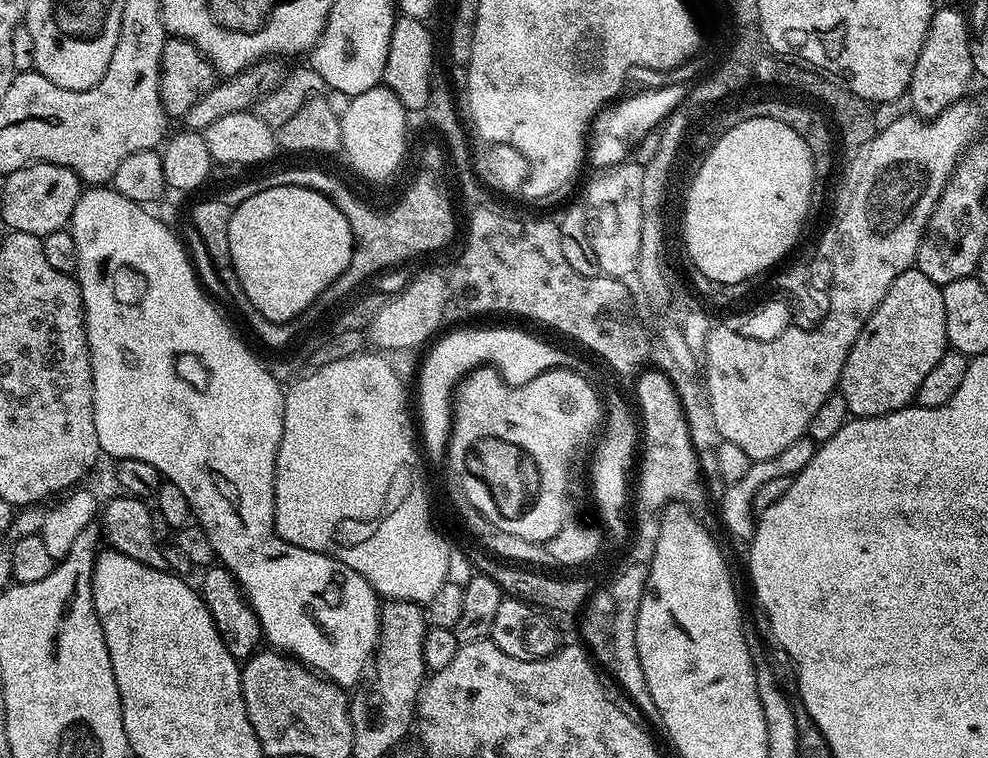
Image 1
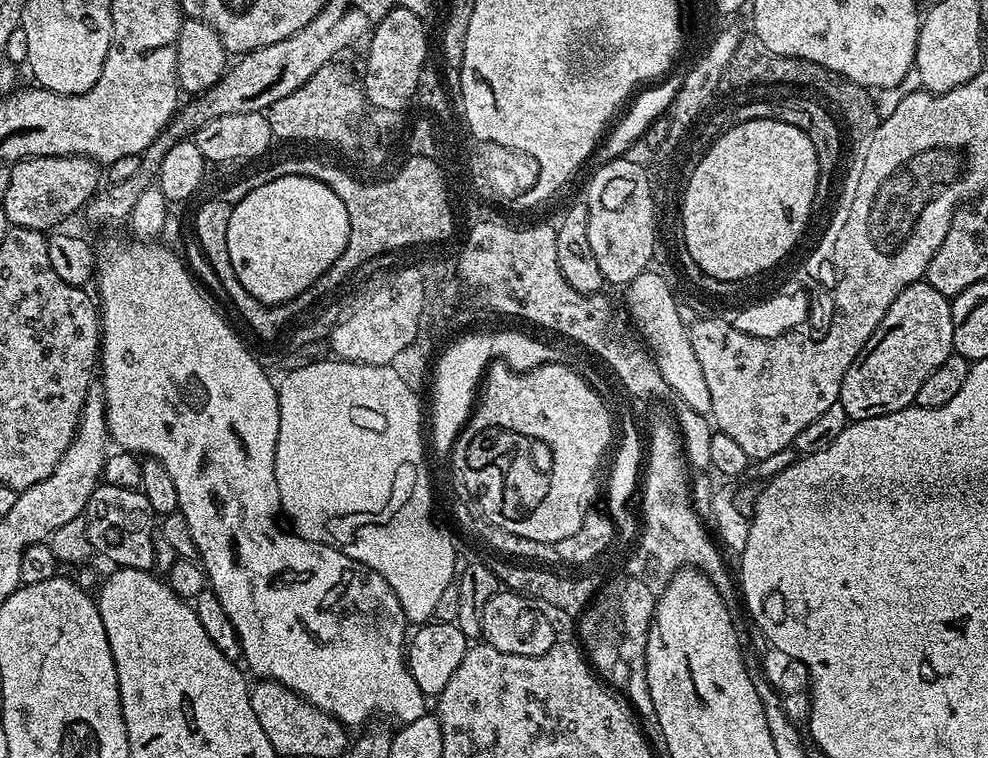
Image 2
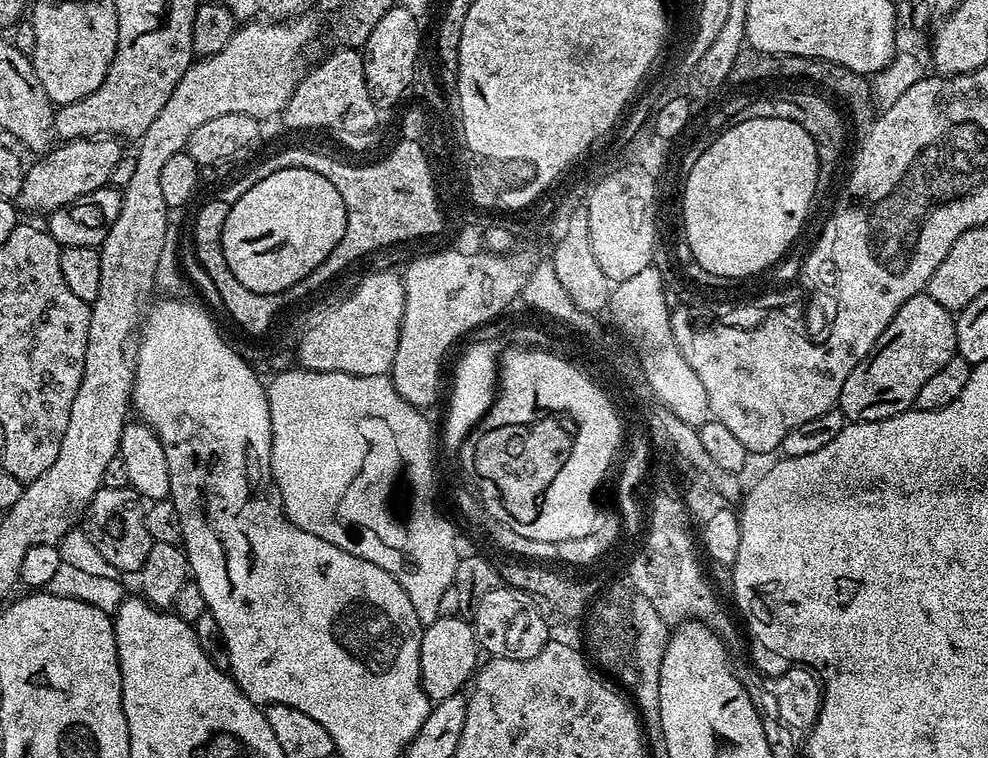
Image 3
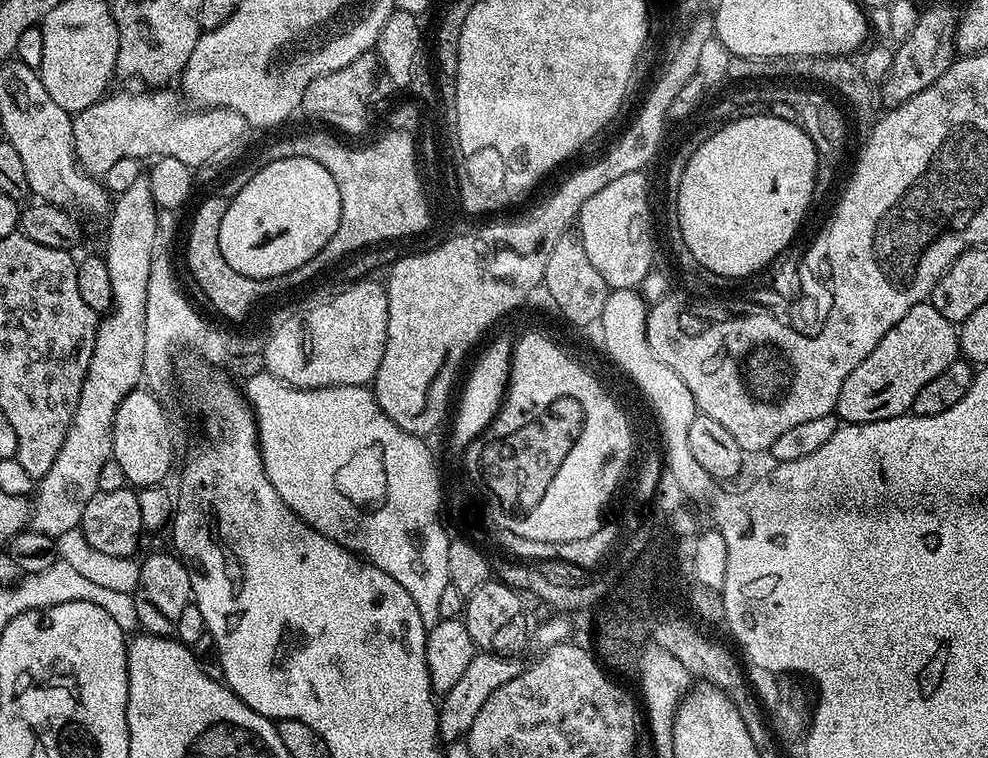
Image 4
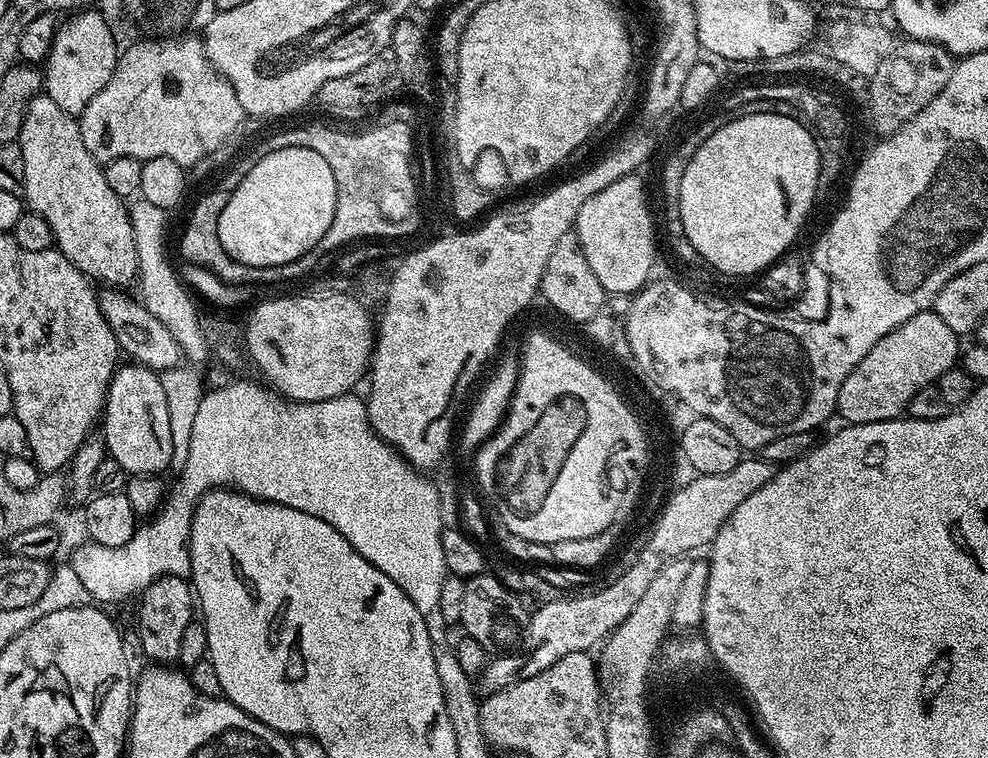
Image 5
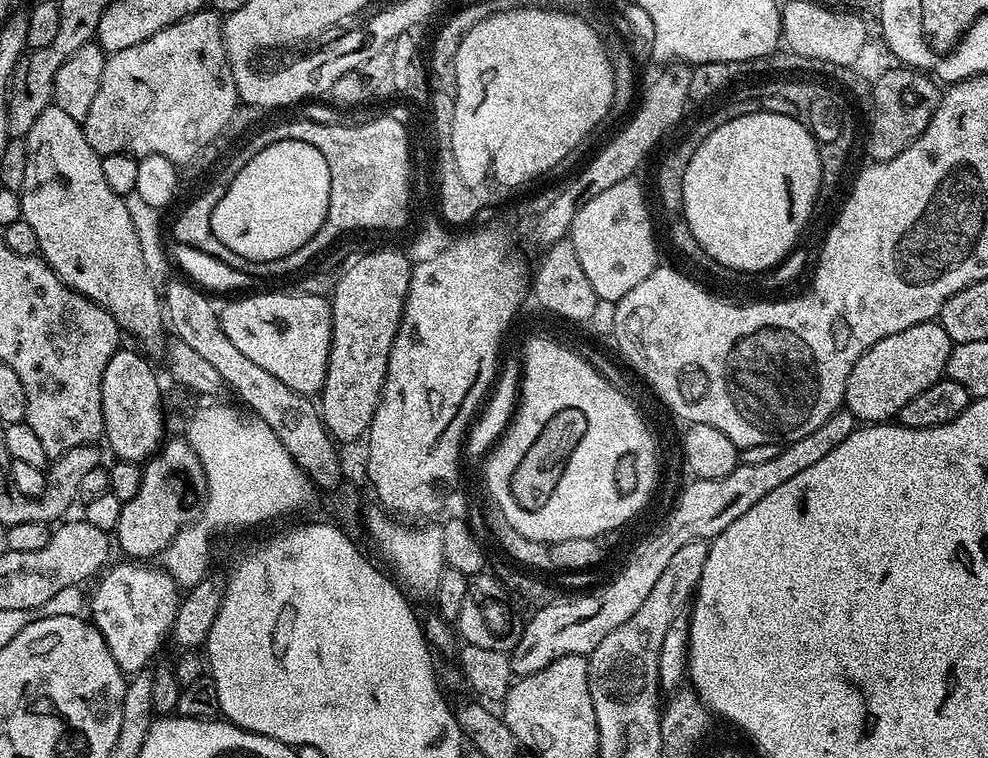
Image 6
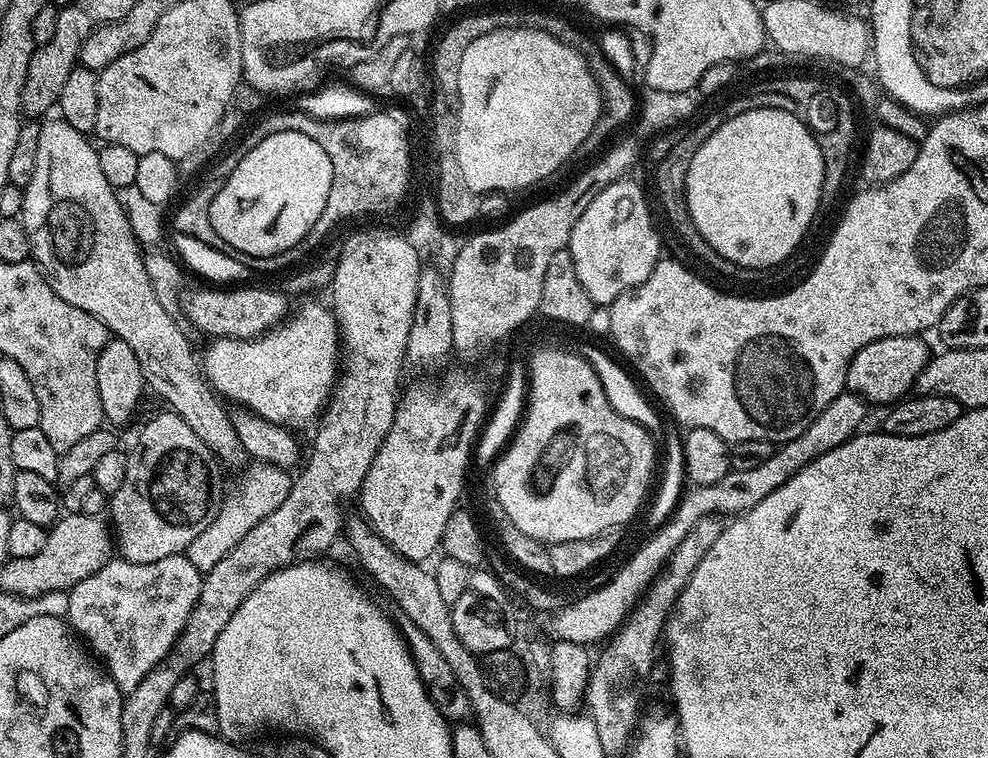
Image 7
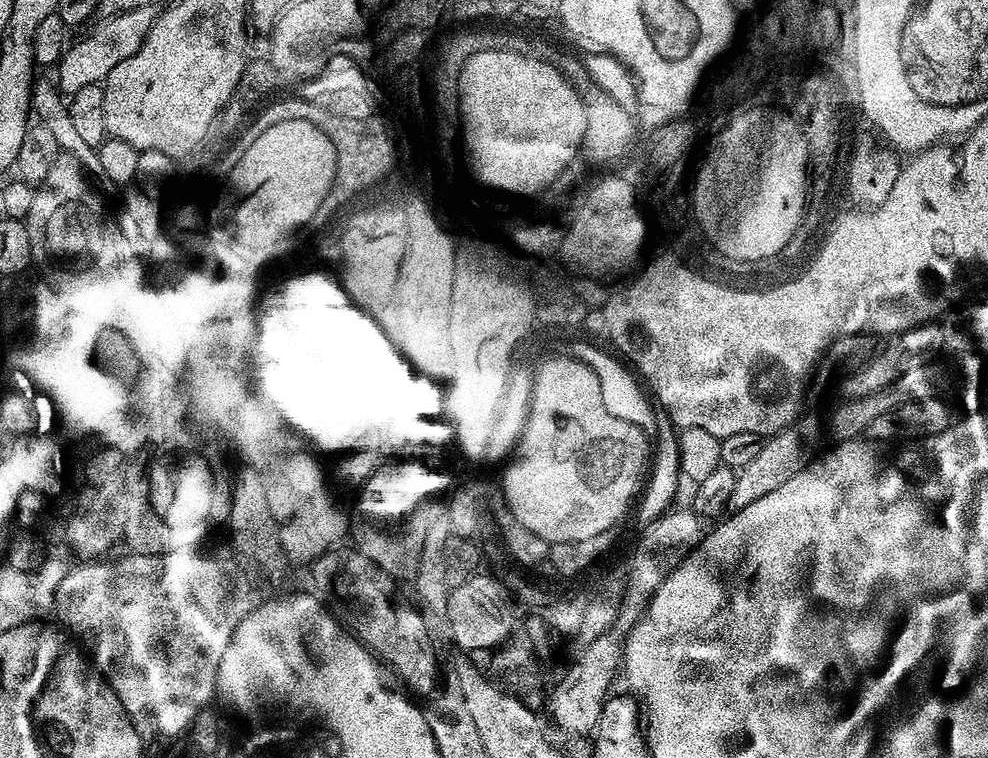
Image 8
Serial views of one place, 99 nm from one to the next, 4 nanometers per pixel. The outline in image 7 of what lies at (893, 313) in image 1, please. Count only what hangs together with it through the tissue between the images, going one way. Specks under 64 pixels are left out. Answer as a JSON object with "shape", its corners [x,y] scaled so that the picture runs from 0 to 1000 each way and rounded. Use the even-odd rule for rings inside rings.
{"shape":[[[930,442],[898,443],[886,449],[864,467],[858,484],[857,516],[873,522],[880,534],[902,536],[916,526],[926,513],[929,493],[933,493],[939,474],[939,454]]]}

